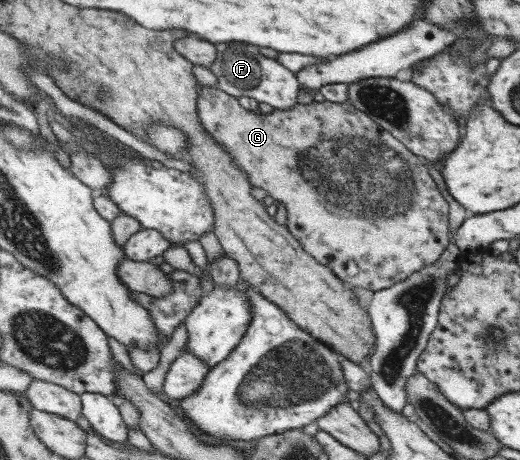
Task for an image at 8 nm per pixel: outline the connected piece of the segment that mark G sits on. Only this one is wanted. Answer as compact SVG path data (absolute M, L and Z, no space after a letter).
M203 86L200 100L197 104L197 113L201 119L201 125L215 138L217 143L224 145L232 157L236 159L243 171L246 171L251 184L264 189L268 195L267 200L282 202L287 211L287 226L291 233L304 245L304 248L313 254L323 265L329 266L336 275L355 290L370 294L380 289L388 288L398 281L421 269L423 266L432 264L449 244L447 231L447 202L444 200L436 183L428 175L425 162L399 140L394 138L388 130L384 130L368 115L355 109L350 101L335 103L333 101L314 102L309 104L297 104L291 109L275 109L270 114L254 113L253 110L245 109L240 104L239 97L228 95L216 87Z

